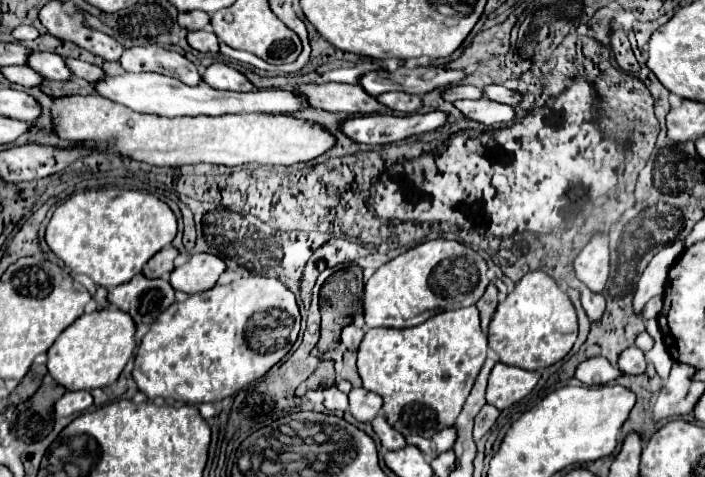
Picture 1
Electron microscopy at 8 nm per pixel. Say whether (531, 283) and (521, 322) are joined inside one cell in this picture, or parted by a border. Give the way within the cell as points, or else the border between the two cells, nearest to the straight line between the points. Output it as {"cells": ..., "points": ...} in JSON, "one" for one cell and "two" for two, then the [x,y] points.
{"cells":"one","points":[[530,303]]}

